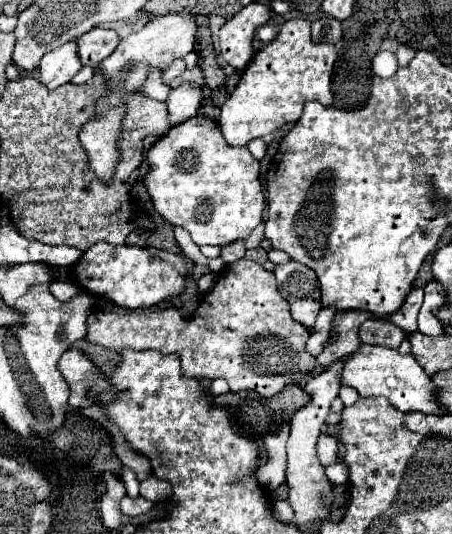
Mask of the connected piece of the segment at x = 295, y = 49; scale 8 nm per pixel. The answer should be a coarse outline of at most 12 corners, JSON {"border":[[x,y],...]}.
{"border":[[285,21],[221,105],[245,147],[333,105],[335,45]]}

